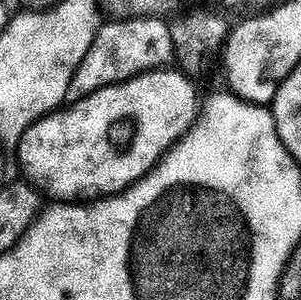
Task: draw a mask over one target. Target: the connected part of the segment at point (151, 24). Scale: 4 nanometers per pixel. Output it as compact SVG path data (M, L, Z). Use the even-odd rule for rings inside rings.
M160 17L135 18L133 20L108 21L100 27L84 60L72 78L67 100L81 101L107 86L127 82L140 73L158 67L159 60L174 55L170 25Z

